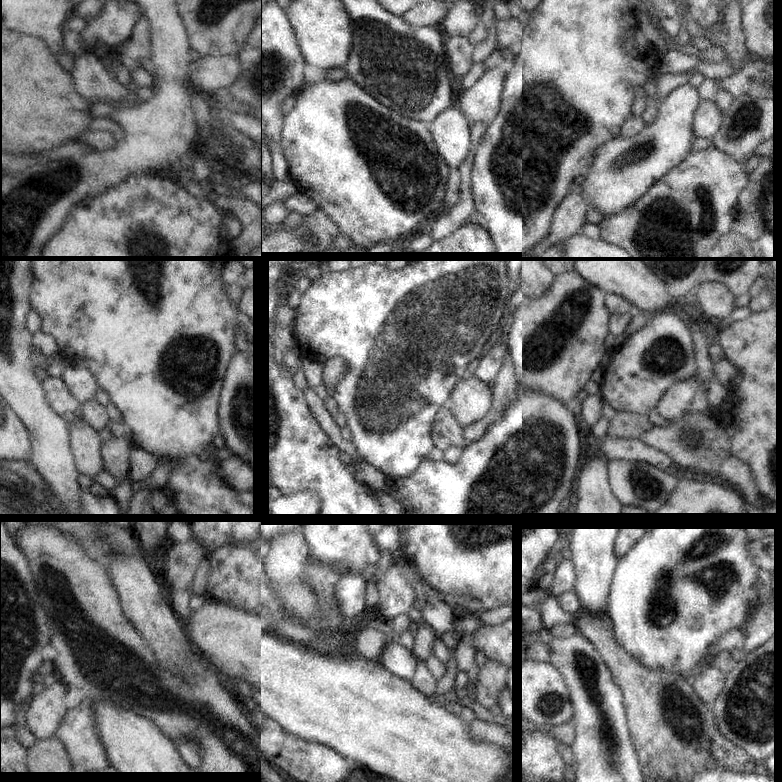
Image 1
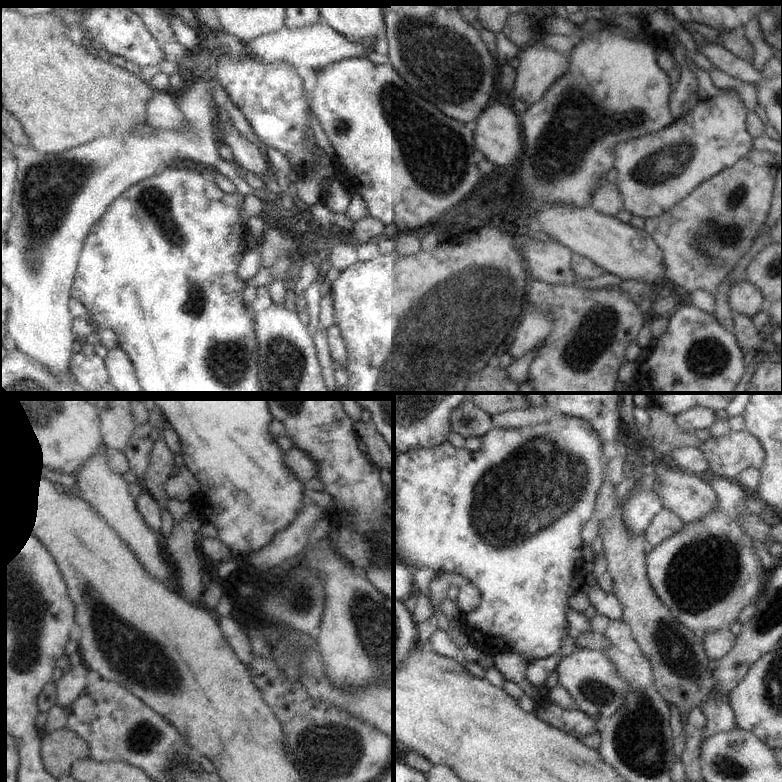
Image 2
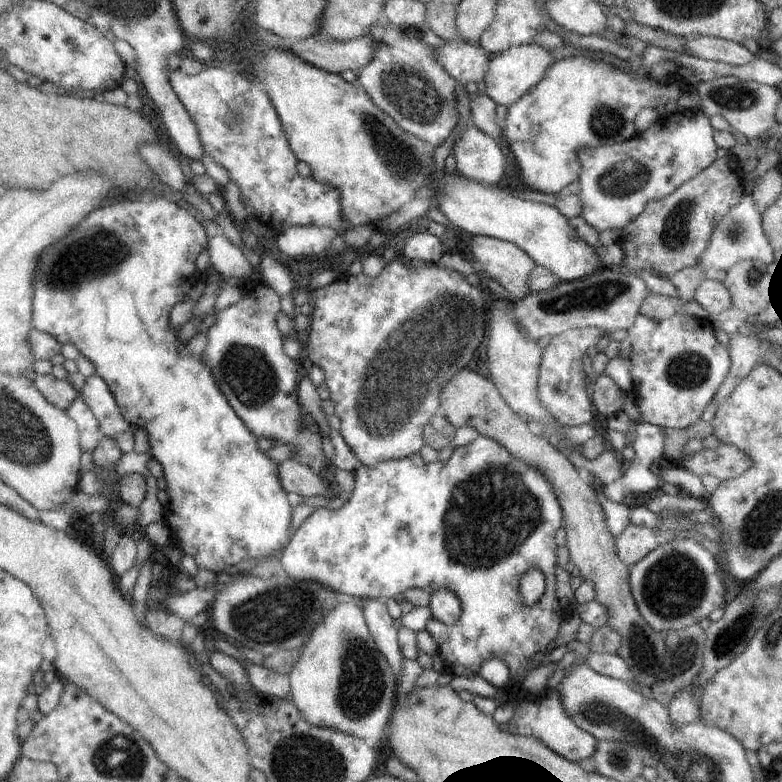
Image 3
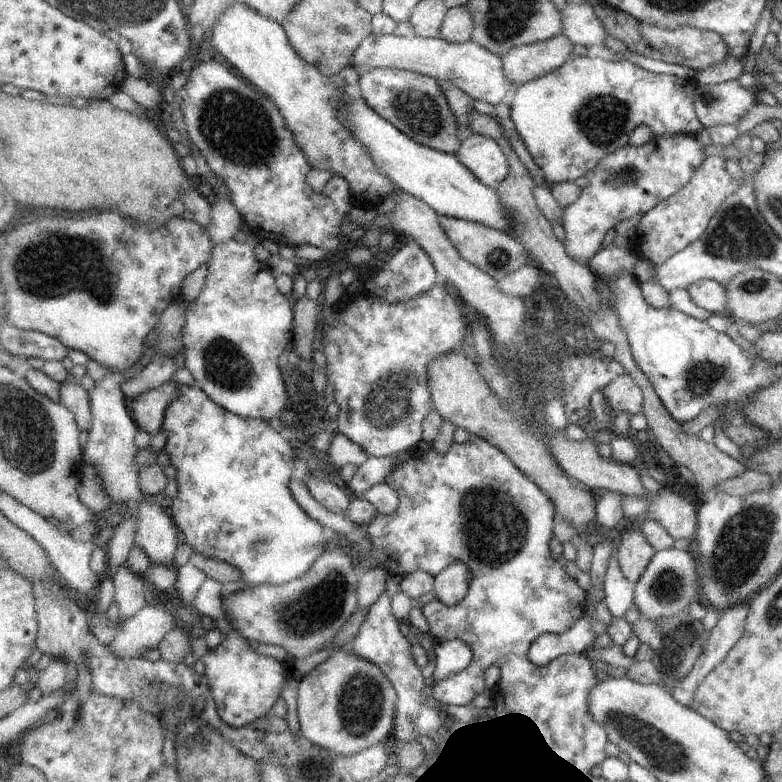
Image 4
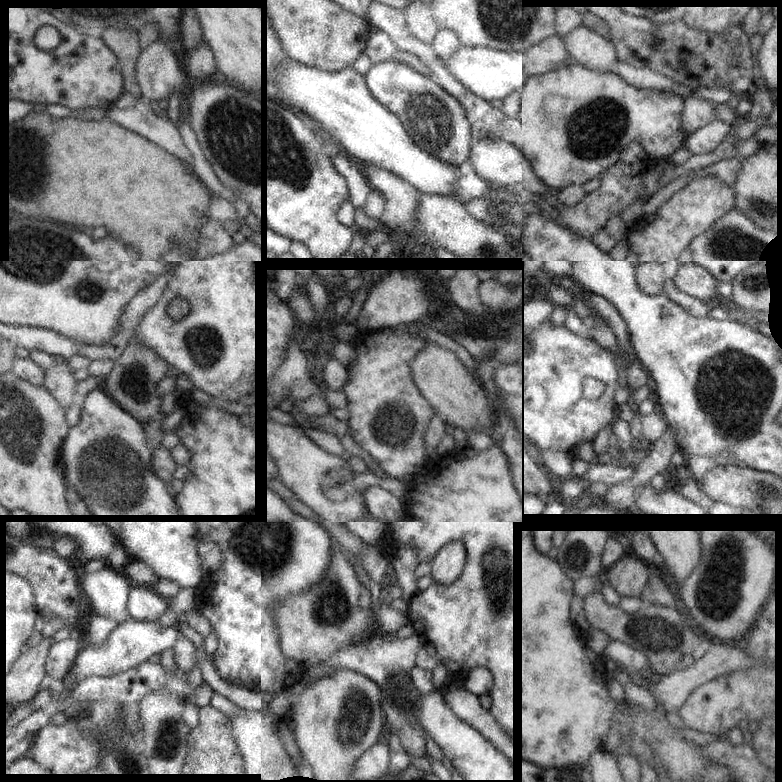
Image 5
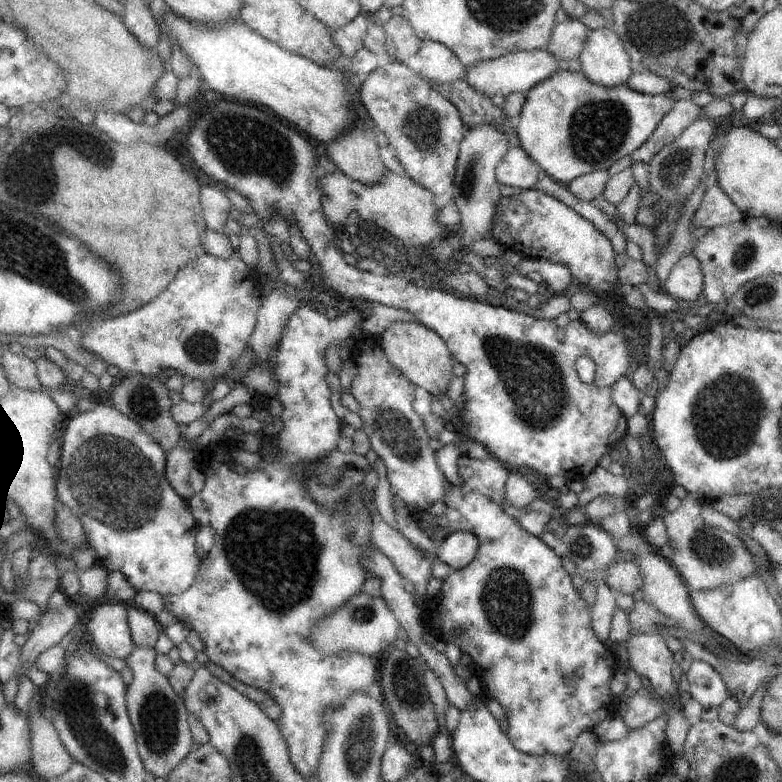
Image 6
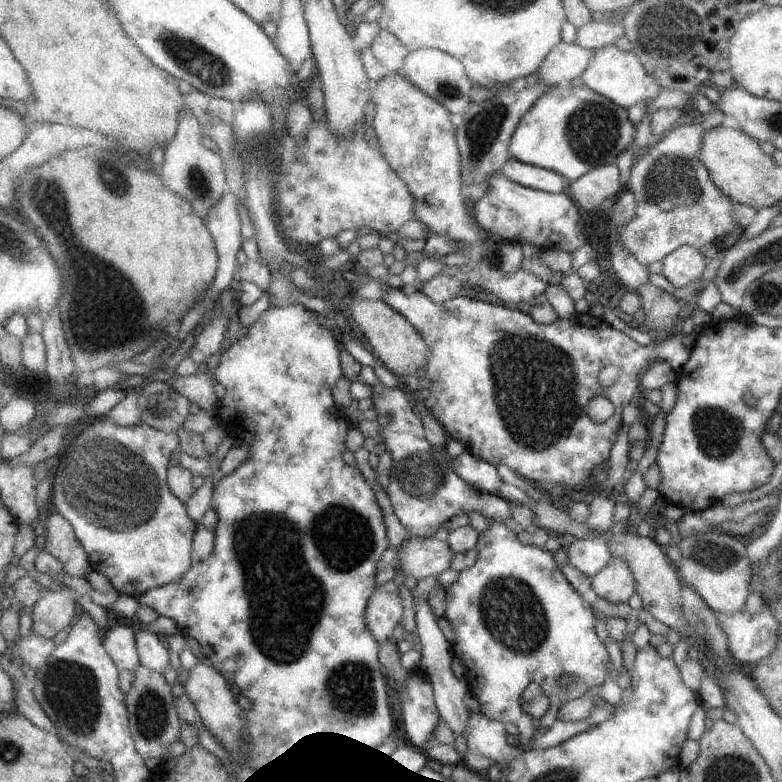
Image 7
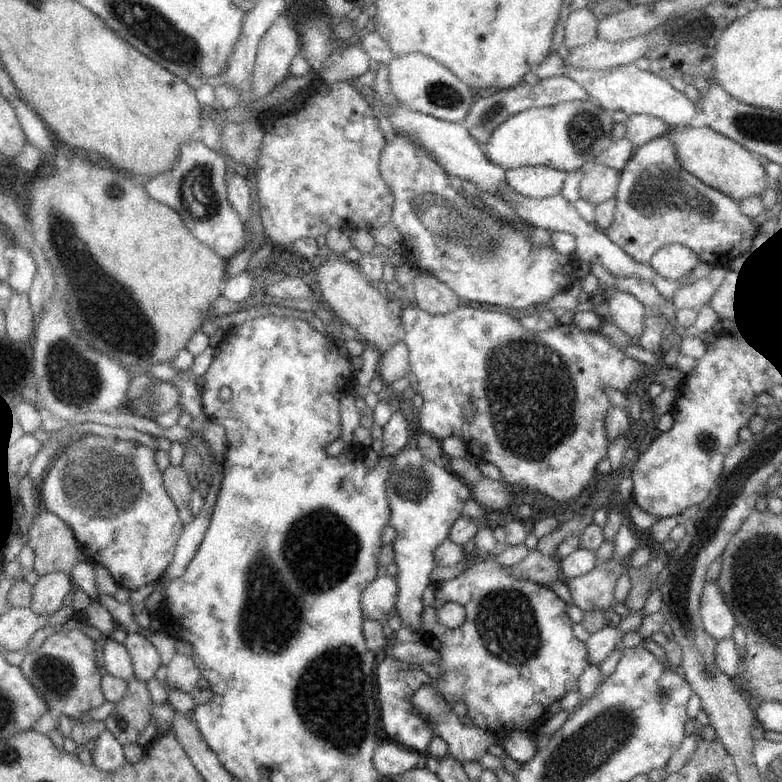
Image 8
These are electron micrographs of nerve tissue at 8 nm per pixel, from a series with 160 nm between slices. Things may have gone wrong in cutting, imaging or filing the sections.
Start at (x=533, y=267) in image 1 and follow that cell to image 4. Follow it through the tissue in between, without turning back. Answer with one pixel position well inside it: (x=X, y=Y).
(x=493, y=251)

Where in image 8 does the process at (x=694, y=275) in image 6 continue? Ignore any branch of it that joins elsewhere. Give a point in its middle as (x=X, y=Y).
(x=672, y=261)

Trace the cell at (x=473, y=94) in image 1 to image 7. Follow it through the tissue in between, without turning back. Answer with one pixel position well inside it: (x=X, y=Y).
(x=592, y=35)

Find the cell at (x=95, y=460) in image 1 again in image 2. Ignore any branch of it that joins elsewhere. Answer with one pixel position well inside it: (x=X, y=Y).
(x=115, y=407)

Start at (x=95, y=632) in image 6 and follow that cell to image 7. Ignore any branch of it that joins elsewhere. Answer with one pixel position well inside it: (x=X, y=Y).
(x=120, y=640)

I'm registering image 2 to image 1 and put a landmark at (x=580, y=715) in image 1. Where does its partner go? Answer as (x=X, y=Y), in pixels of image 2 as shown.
(x=609, y=695)

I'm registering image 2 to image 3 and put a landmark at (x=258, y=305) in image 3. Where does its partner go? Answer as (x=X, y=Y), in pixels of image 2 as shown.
(x=290, y=286)

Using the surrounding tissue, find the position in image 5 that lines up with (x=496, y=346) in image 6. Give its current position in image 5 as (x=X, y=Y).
(x=501, y=355)

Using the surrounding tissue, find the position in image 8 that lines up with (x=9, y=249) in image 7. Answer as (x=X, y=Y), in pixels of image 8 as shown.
(x=3, y=242)

